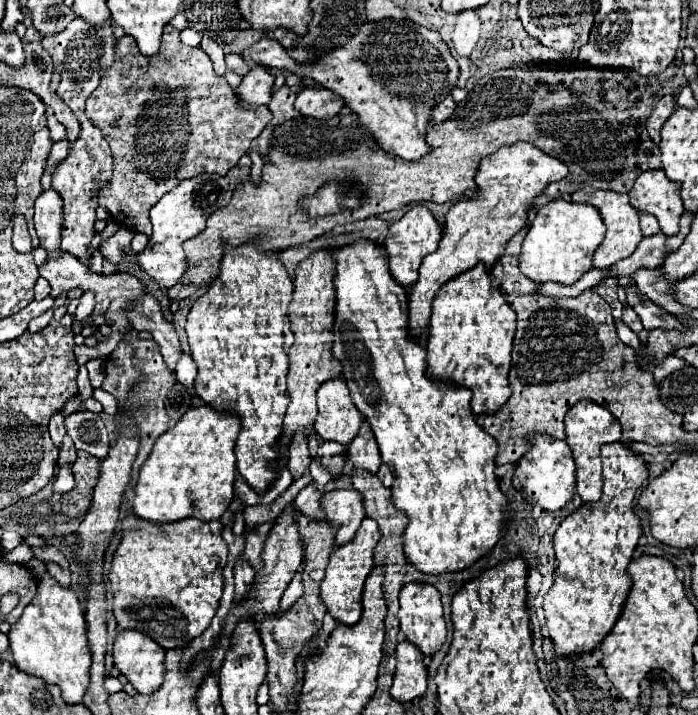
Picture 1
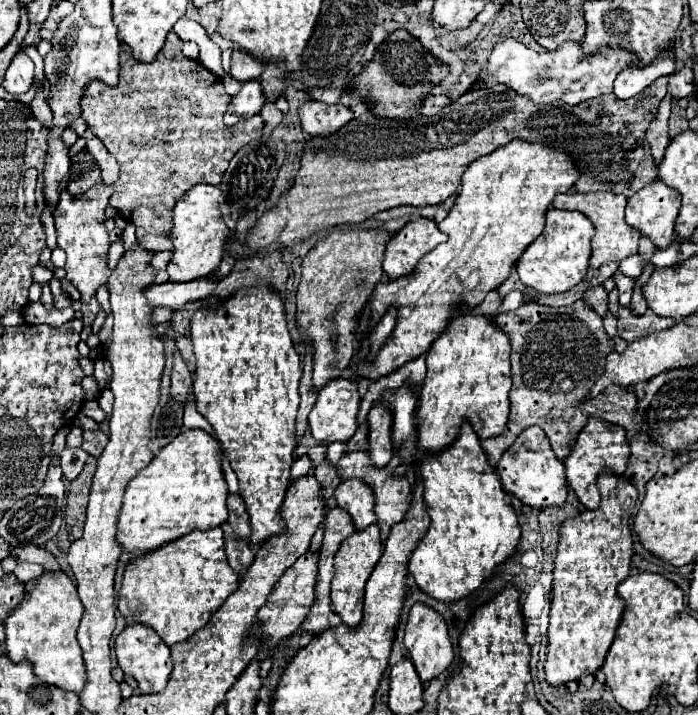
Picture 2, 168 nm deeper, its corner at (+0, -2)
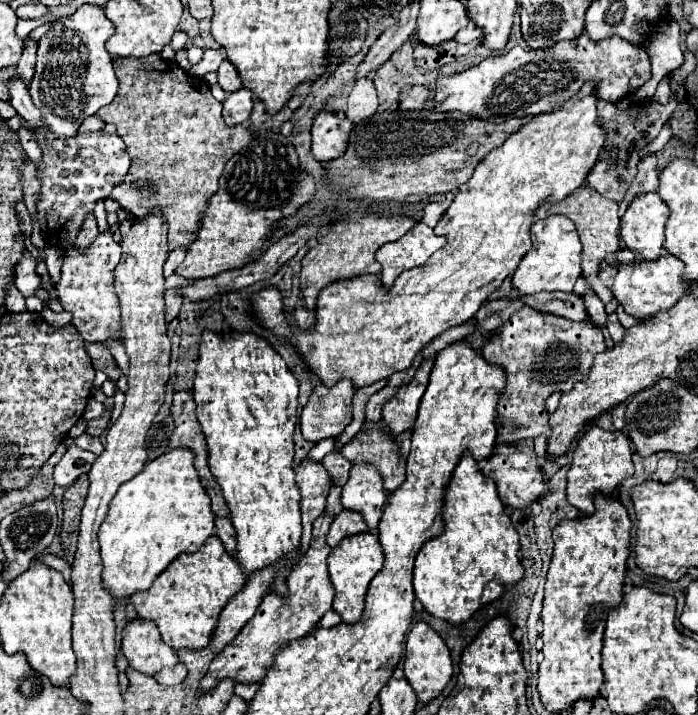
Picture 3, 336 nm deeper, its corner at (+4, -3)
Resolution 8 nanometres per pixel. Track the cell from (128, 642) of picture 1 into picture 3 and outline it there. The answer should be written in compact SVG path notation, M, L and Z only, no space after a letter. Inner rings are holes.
M141 617L125 625L121 651L131 669L149 677L155 677L161 669L175 667L179 663L175 649L161 641L155 623Z

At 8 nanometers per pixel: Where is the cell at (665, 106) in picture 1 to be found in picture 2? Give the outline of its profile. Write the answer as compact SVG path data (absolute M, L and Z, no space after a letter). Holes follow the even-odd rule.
M667 94L667 96L661 100L657 118L651 122L651 126L649 126L649 130L647 130L647 142L649 142L649 146L651 146L651 154L653 154L653 160L655 160L657 166L659 166L659 162L663 160L665 148L667 148L667 144L669 144L669 130L667 130L669 114L671 114L671 96Z

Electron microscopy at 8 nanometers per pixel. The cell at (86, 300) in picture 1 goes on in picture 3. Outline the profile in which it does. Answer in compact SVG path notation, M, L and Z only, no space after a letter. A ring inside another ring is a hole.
M99 233L95 241L81 251L77 245L63 249L63 269L57 283L59 301L65 311L73 315L73 325L85 341L103 343L109 337L119 339L119 299L113 291L113 269L121 257L121 245L113 241L111 233Z

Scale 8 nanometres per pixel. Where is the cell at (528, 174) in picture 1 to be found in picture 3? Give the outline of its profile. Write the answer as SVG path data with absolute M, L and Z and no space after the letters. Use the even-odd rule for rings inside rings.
M587 83L587 85L583 85L583 87L579 89L577 95L573 95L567 103L563 103L563 107L561 107L559 111L553 111L553 113L545 113L545 115L535 117L531 123L523 125L523 127L515 133L515 137L509 137L501 147L493 149L493 151L475 167L473 177L471 177L465 185L459 187L459 191L457 191L451 207L447 209L447 213L443 215L443 219L441 219L441 221L437 223L437 227L435 227L435 235L443 235L443 237L447 239L447 243L445 243L439 251L435 251L425 265L415 267L415 269L409 269L409 271L403 271L403 273L395 279L395 287L393 287L393 289L387 291L387 289L381 285L379 277L375 277L375 275L363 275L363 277L359 277L359 279L347 279L347 283L333 283L331 287L325 287L325 289L319 293L315 331L299 331L299 329L291 329L291 325L289 325L287 319L283 317L281 293L279 293L277 289L269 287L269 289L259 291L259 293L253 297L253 309L255 309L255 315L257 315L259 323L261 323L263 327L271 329L277 337L283 337L283 339L287 339L291 345L295 345L297 351L303 355L305 363L323 379L325 385L335 385L335 383L341 381L341 379L349 379L349 381L353 381L355 387L363 387L363 385L371 385L371 383L381 381L381 379L389 379L395 371L407 369L407 367L413 363L415 355L417 355L431 339L435 339L437 335L441 335L441 333L447 331L449 327L461 325L461 323L465 323L467 319L471 319L471 317L477 313L477 309L487 301L487 297L505 281L505 277L513 275L513 271L517 269L517 265L519 265L519 261L523 259L523 255L531 249L529 229L531 229L531 225L533 225L533 221L535 221L535 211L537 211L537 207L539 207L541 203L547 203L547 201L563 201L567 195L571 195L577 187L583 185L587 173L589 173L591 167L595 165L595 161L597 161L597 157L599 157L599 153L601 153L601 149L603 149L603 143L605 143L605 131L603 131L603 129L599 127L599 123L597 123L597 107L595 107L595 101L597 101L597 95L595 95L591 83Z

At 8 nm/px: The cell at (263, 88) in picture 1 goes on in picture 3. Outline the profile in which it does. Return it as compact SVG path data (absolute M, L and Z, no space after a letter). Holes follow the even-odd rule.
M241 87L239 91L231 93L225 101L223 101L223 119L225 125L239 125L249 121L253 109L253 93L247 91L245 87Z

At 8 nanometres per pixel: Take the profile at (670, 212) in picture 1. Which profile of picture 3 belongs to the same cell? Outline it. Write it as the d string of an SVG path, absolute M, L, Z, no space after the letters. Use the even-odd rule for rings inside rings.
M643 193L631 201L625 215L621 217L621 239L625 241L627 249L631 249L639 259L645 261L659 259L663 253L663 243L665 243L663 229L667 219L669 219L667 203L663 203L663 199L657 193Z

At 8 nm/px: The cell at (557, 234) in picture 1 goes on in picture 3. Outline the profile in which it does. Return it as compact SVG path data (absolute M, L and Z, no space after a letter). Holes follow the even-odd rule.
M549 215L547 219L539 219L531 227L533 247L521 259L513 285L523 293L539 293L539 291L563 291L571 293L575 281L581 277L581 241L577 235L575 223L565 215Z

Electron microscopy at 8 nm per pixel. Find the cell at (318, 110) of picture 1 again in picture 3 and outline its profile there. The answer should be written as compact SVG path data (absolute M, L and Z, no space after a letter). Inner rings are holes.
M319 111L313 117L311 127L311 153L317 161L337 159L347 147L347 135L353 127L353 121L341 113Z

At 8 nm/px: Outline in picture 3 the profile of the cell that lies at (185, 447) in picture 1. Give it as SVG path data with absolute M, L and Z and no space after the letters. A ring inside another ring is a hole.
M185 447L171 449L165 455L149 461L141 473L125 481L109 505L109 513L99 529L101 559L105 565L105 585L115 599L127 599L129 595L143 591L151 581L171 563L179 553L197 551L213 533L215 515L211 511L211 499L201 485L201 479L193 467L195 455Z

